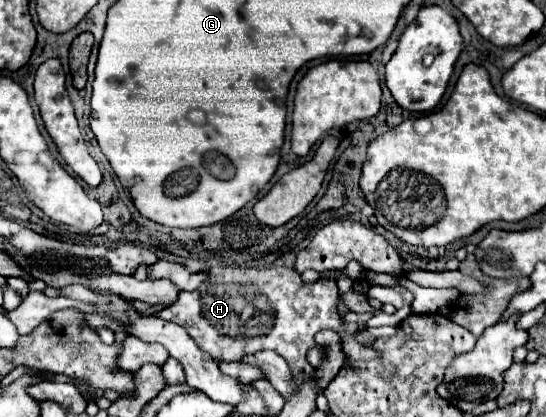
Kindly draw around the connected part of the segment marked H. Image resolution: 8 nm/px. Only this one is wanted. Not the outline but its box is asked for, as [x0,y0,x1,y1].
[155,268,357,384]

